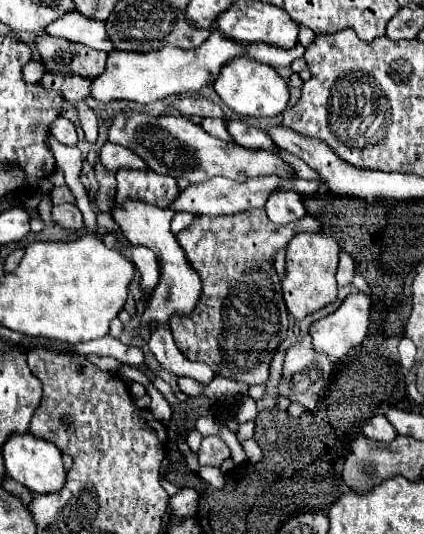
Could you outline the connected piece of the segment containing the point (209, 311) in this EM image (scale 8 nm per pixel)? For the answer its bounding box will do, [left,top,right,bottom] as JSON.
[168,209,320,385]

